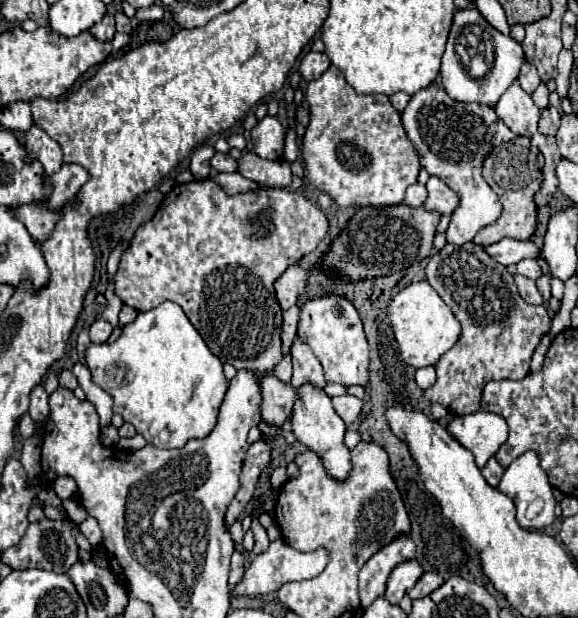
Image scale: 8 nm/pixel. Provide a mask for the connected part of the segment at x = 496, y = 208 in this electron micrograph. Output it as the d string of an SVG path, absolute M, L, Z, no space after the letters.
M430 84L410 98L408 106L402 110L402 126L428 174L444 180L460 198L458 208L452 212L446 240L458 246L470 242L478 230L496 222L502 212L498 196L482 178L482 164L496 144L510 142L510 128L490 106L480 102L458 102L436 84Z

